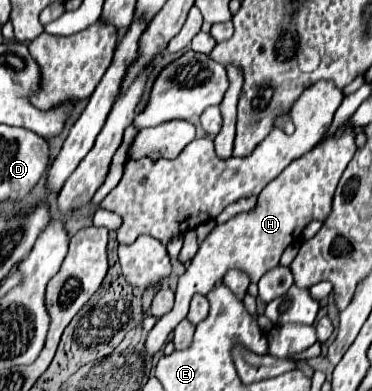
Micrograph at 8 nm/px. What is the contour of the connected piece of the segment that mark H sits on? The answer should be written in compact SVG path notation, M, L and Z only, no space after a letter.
M342 126L328 142L318 144L308 154L292 162L278 178L274 178L258 198L258 206L248 214L238 214L230 218L224 224L216 224L212 232L206 236L206 240L200 244L200 250L190 260L190 266L178 280L176 288L176 304L172 312L168 312L164 318L156 322L156 326L150 330L146 340L146 352L154 354L158 352L168 334L186 318L188 306L194 294L206 296L208 290L214 288L216 280L226 274L230 266L236 266L244 272L248 272L252 282L258 282L268 270L276 268L280 264L282 252L300 238L302 230L312 220L324 220L330 214L332 194L336 190L336 184L352 160L356 152L354 146L354 134L350 126Z

